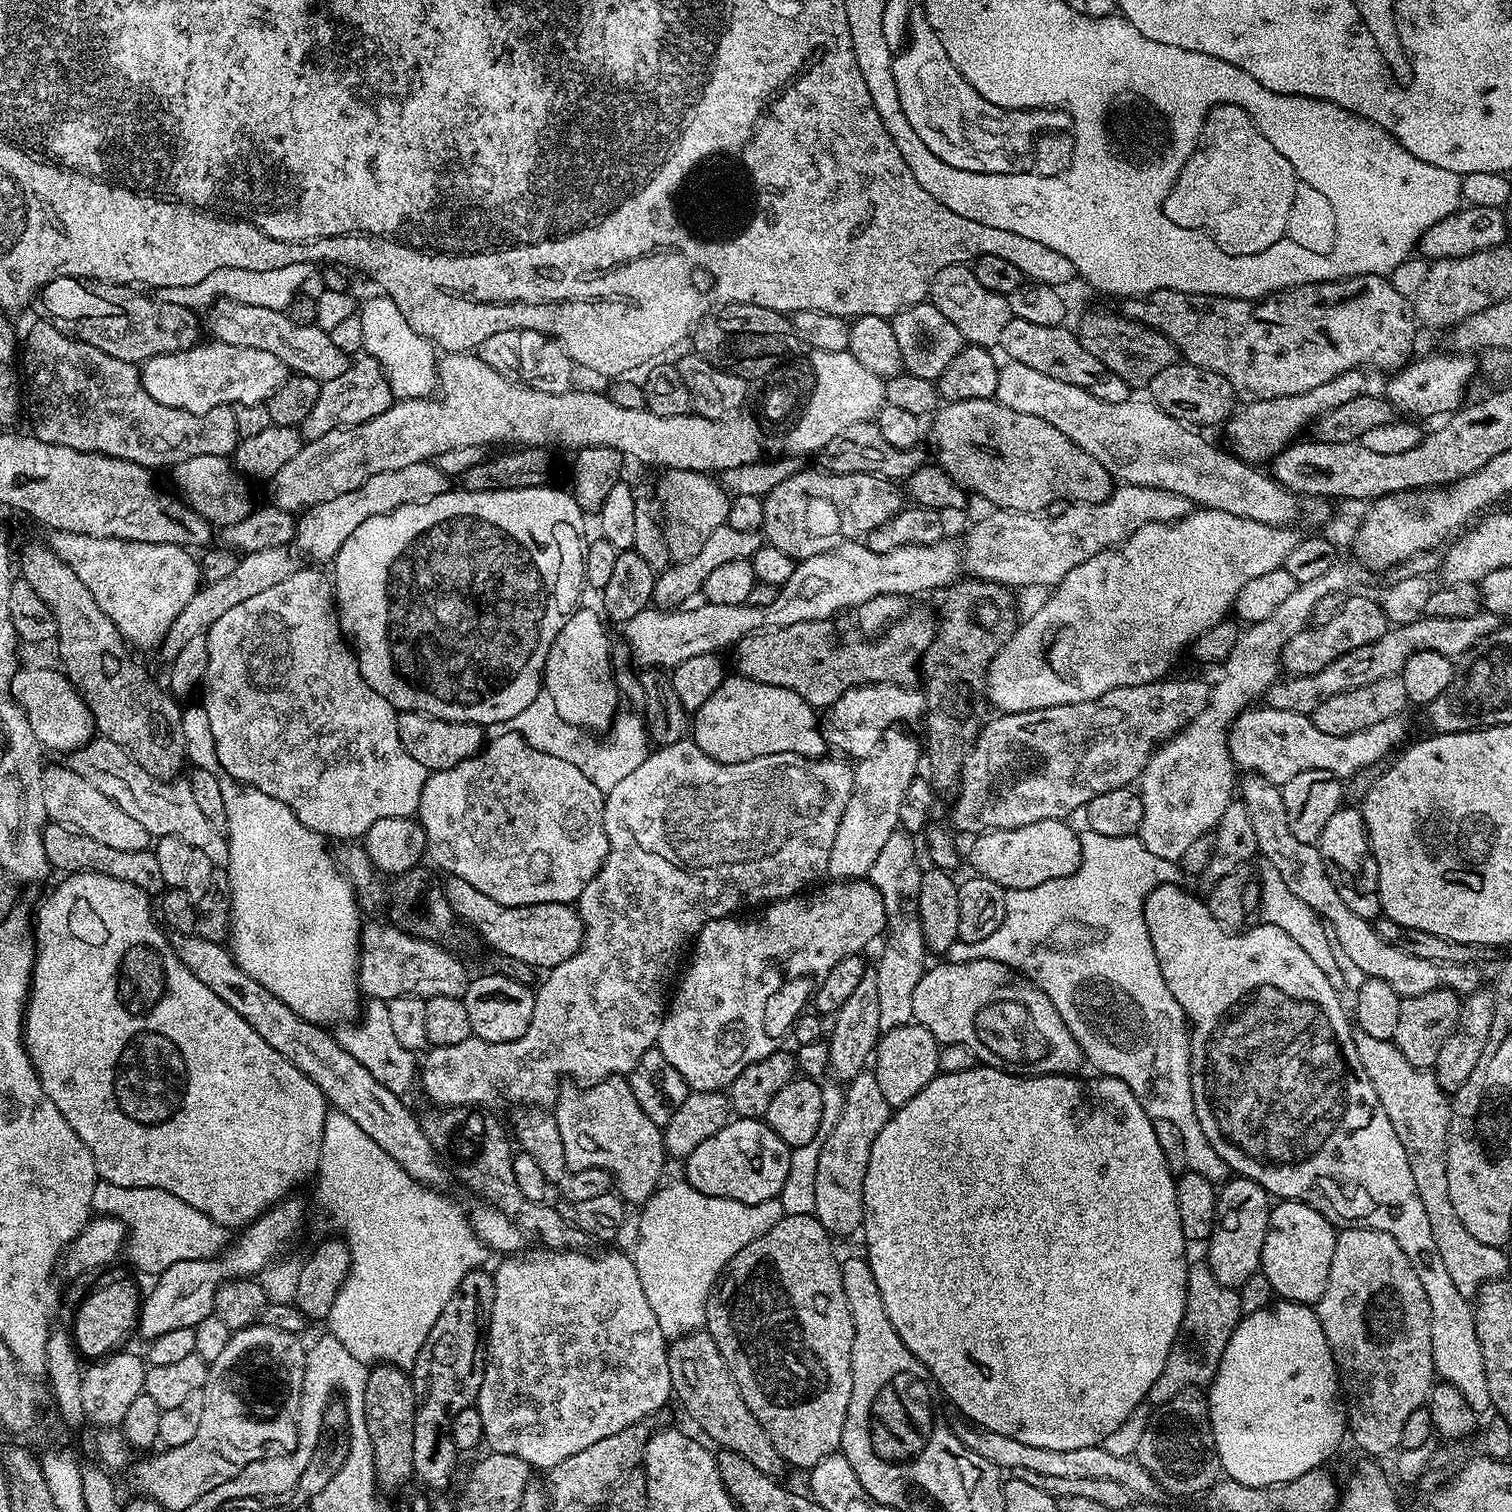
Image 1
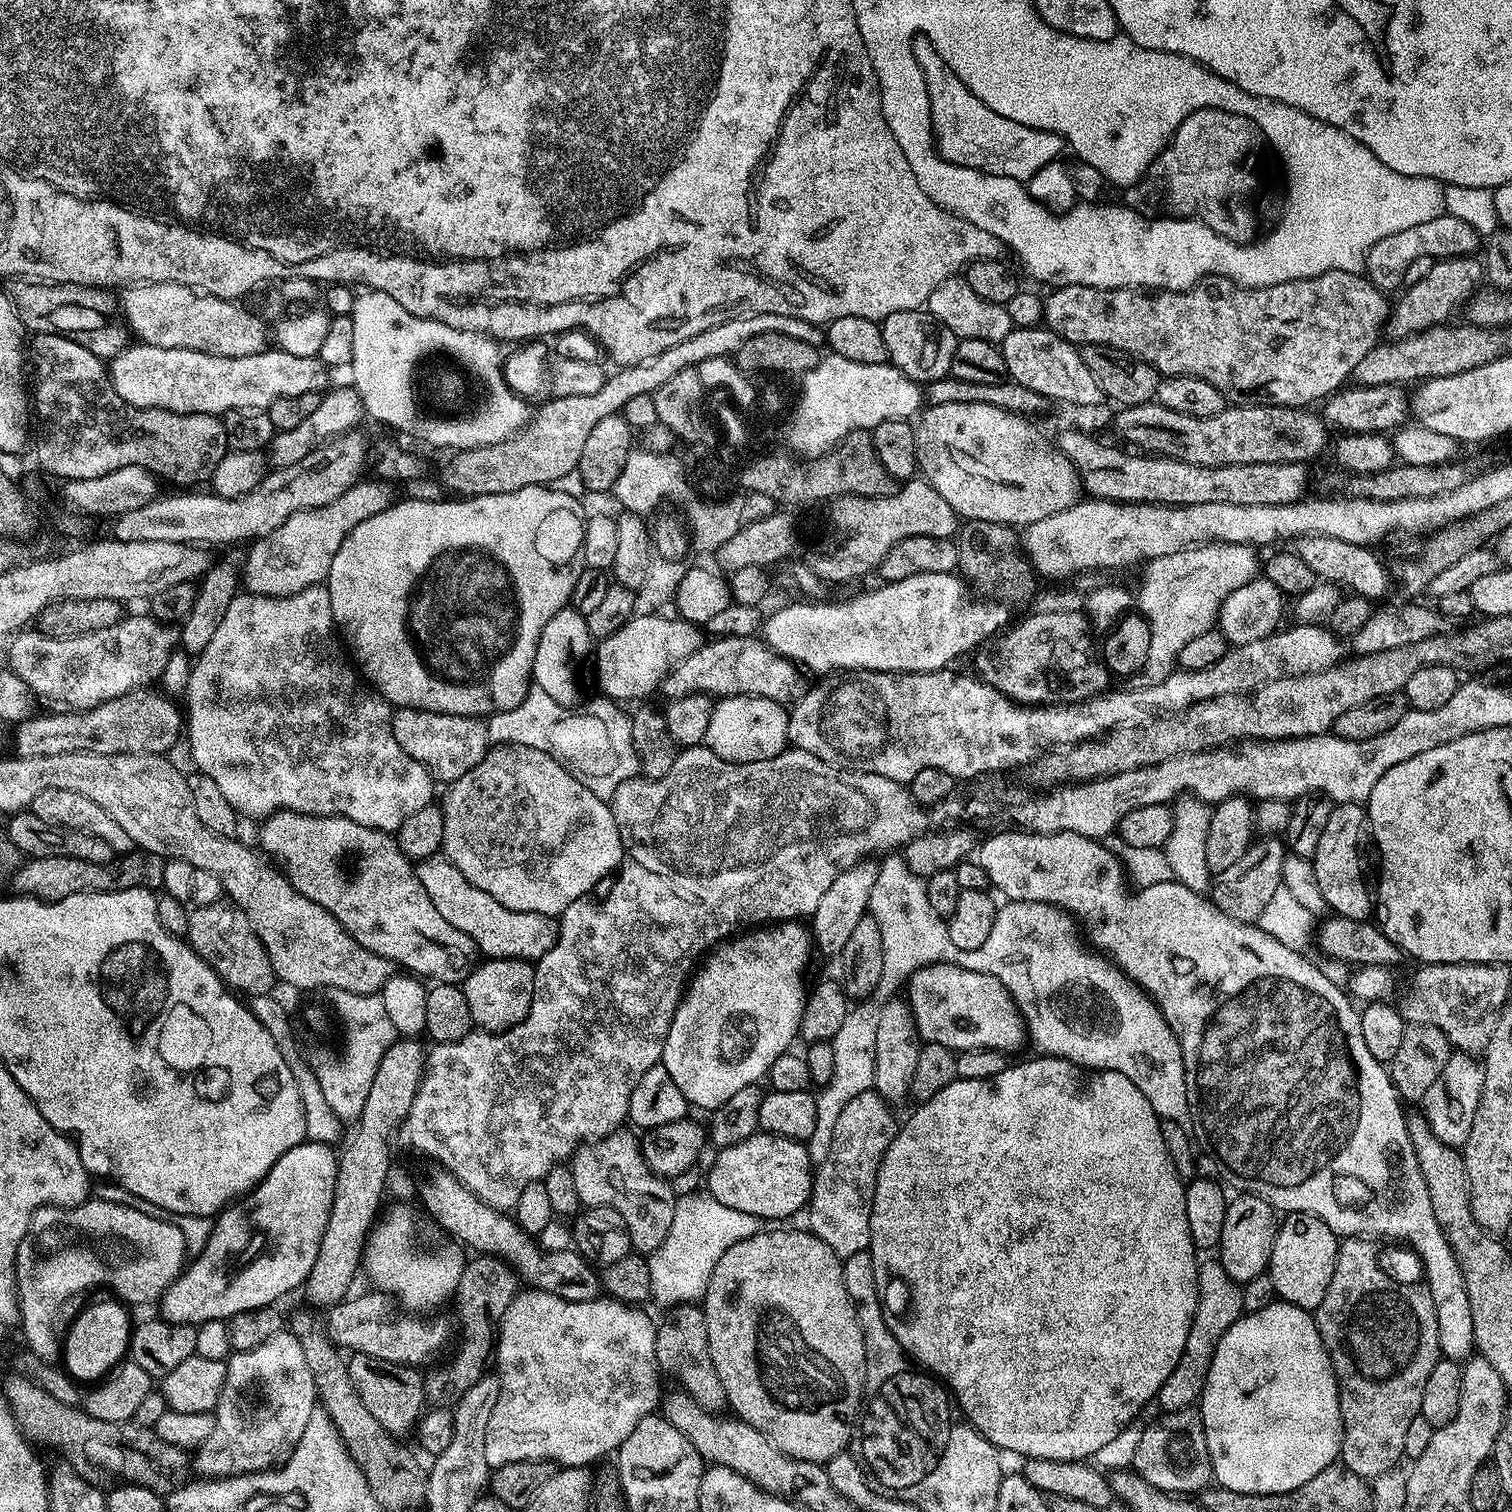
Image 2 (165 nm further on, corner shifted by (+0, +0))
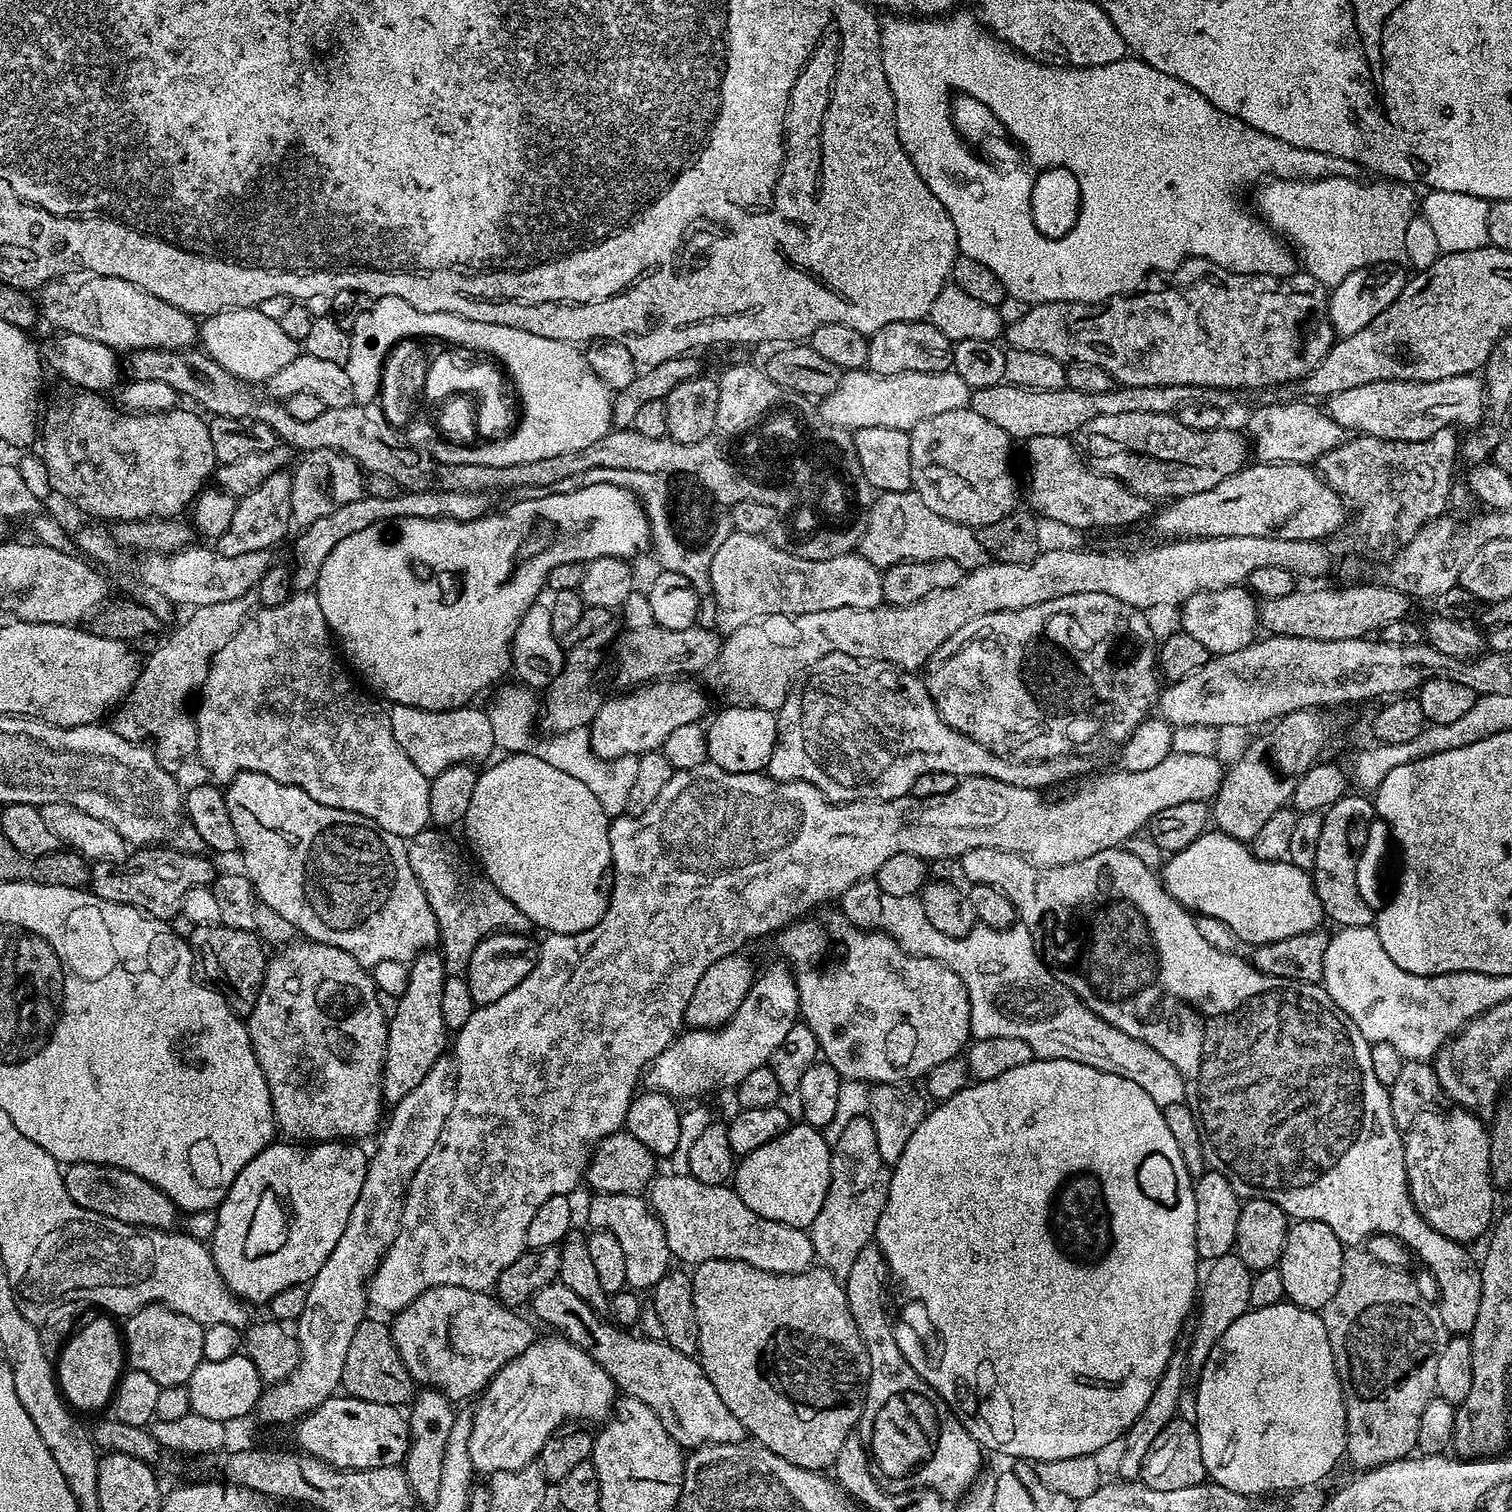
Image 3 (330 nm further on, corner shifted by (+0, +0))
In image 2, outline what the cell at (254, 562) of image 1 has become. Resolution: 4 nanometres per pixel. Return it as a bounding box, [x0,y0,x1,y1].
[7,614,178,713]

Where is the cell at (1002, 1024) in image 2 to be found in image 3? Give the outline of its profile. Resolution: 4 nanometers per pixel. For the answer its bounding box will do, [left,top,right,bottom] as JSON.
[775,906,972,1085]

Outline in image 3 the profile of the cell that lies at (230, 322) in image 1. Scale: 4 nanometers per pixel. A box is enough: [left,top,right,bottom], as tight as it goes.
[38,274,198,354]

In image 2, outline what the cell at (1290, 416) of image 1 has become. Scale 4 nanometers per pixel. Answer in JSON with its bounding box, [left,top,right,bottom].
[1354,322,1502,386]

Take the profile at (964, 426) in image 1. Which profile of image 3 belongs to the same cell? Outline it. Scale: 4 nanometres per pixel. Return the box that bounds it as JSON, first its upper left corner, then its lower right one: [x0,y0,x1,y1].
[910,406,1022,530]

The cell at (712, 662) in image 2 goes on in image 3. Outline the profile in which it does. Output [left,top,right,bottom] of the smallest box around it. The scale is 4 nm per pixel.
[590,678,708,760]

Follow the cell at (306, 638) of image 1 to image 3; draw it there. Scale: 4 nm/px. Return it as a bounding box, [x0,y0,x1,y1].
[194,591,430,836]

